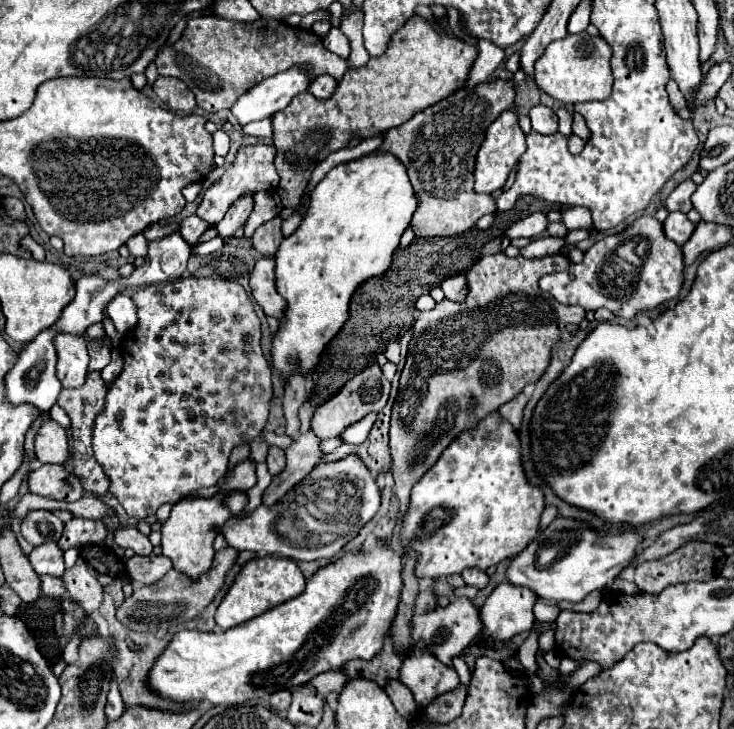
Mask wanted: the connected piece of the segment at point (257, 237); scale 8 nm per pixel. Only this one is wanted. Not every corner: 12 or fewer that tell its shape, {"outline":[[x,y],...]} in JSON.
{"outline":[[274,218],[252,236],[252,246],[274,256],[280,242],[280,218]]}

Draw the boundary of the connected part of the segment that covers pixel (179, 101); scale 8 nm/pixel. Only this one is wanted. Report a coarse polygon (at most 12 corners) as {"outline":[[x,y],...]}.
{"outline":[[158,76],[152,88],[176,112],[196,108],[178,78]]}

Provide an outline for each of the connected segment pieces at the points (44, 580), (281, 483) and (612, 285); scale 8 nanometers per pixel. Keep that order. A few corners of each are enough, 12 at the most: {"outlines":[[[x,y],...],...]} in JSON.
{"outlines":[[[40,576],[44,596],[62,598],[64,586],[56,576]],[[300,434],[286,448],[284,472],[272,476],[262,504],[276,504],[322,460],[320,440]],[[654,216],[540,278],[560,304],[620,318],[678,296],[682,250]]]}

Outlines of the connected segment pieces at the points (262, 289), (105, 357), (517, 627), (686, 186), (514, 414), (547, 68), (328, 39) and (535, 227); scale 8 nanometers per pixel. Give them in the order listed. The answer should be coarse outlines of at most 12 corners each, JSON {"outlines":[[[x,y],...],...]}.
{"outlines":[[[260,258],[250,288],[266,316],[284,320],[274,286],[274,258]],[[104,340],[88,342],[88,370],[102,370],[110,362]],[[498,584],[480,608],[480,636],[530,630],[530,590]],[[680,182],[666,198],[666,210],[690,212],[696,184]],[[520,392],[498,408],[504,420],[520,426],[528,398]],[[588,32],[550,42],[534,82],[562,104],[606,100],[610,46]],[[330,28],[324,46],[348,58],[350,42],[340,28]],[[532,214],[498,238],[536,238],[548,226],[546,214]]]}

